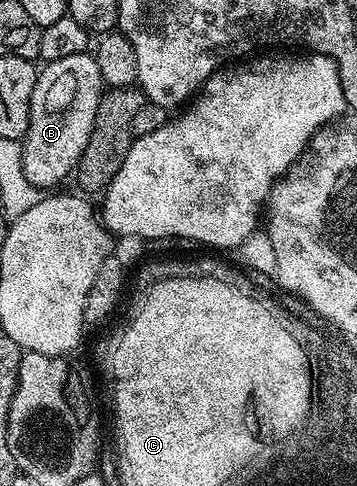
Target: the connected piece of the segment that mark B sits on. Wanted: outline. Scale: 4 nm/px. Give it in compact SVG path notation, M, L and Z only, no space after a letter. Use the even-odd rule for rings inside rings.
M91 53L61 57L47 63L44 68L39 71L33 85L29 129L21 140L21 146L25 177L29 177L33 187L53 189L79 166L81 153L85 153L85 145L89 145L89 133L93 133L93 121L97 117L97 105L105 84Z

